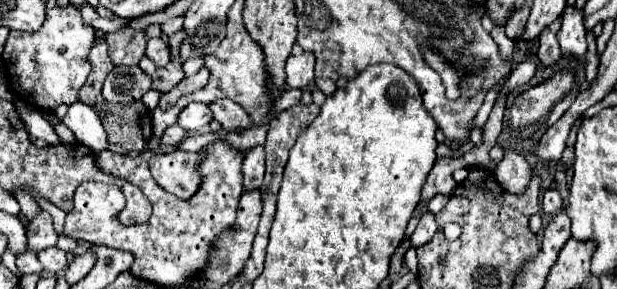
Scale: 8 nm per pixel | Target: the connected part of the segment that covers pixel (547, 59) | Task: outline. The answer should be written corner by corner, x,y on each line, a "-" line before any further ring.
560,18
540,34
540,44
538,44
536,56
538,56
538,60
540,60
546,68
548,68
548,66
554,66
554,64
560,62
560,58
562,58
560,46
556,44
556,32
558,32
558,30
560,30

